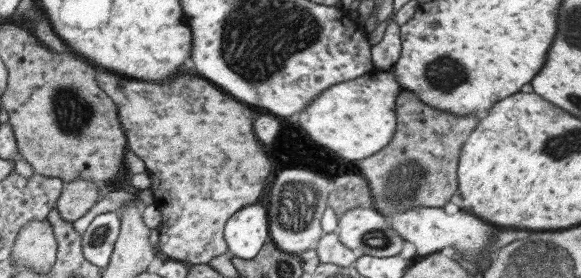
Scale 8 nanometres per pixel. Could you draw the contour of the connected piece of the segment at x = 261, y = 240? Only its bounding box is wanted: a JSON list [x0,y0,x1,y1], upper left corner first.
[223,201,271,259]

